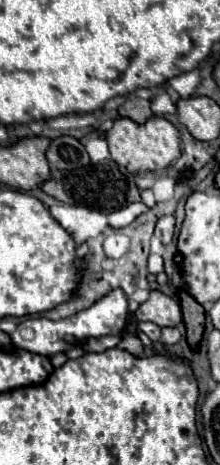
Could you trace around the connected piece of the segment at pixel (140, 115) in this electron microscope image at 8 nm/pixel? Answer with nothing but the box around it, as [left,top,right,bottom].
[119,98,153,124]

